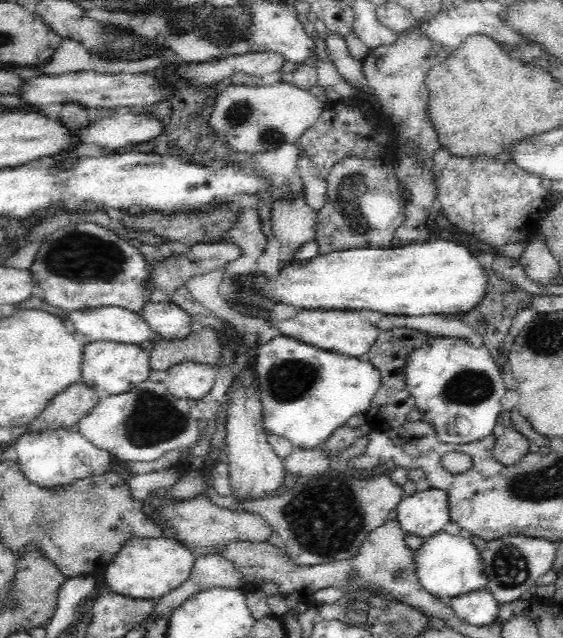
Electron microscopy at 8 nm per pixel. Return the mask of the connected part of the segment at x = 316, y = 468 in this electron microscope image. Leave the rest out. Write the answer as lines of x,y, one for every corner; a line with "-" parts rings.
293,447
291,454
284,459
282,463
284,466
284,475
295,475
299,479
312,478
312,475
322,475
324,471
328,473
330,469
330,461
336,456
328,456
326,452
313,448
312,450
300,450

